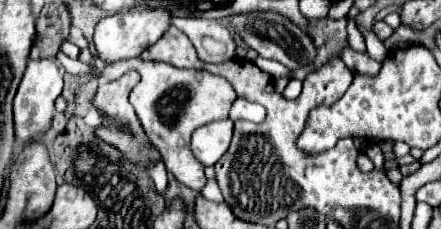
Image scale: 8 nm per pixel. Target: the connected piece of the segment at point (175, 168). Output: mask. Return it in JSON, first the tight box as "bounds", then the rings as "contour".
{"bounds":[130,57,236,191],"contour":[[[136,57],[132,61],[136,61],[132,65],[136,65],[134,69],[142,75],[142,79],[132,89],[130,103],[138,113],[144,133],[148,135],[152,145],[158,147],[166,169],[190,189],[202,191],[202,187],[206,185],[204,167],[198,165],[198,161],[190,153],[190,135],[200,125],[228,117],[228,111],[236,99],[232,85],[224,77],[212,75],[208,71],[180,69],[170,63],[146,61],[142,57]]]}

